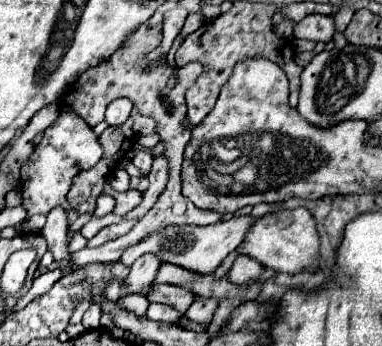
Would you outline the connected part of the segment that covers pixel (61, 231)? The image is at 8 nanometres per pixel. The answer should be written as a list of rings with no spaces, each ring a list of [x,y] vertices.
[[[53,208],[47,214],[47,222],[45,228],[41,230],[41,234],[45,236],[49,250],[53,252],[55,260],[59,262],[59,268],[63,268],[67,272],[69,266],[69,252],[67,252],[67,216],[63,208]]]

